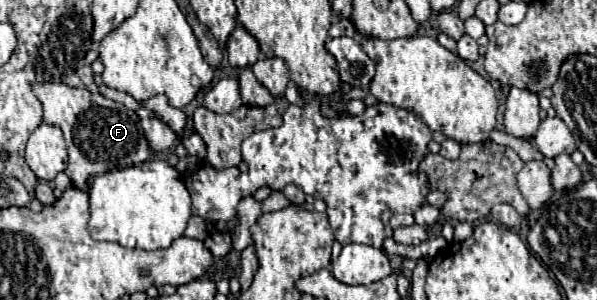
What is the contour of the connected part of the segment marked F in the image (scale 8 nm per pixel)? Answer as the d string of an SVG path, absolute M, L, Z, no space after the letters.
M43 83L35 85L33 91L43 105L43 121L55 123L65 133L65 143L69 151L65 173L71 177L75 187L89 189L91 179L97 177L97 173L139 165L151 159L153 151L143 135L139 117L123 103L111 101L103 95L95 95L93 101L89 89L73 89L65 83Z

